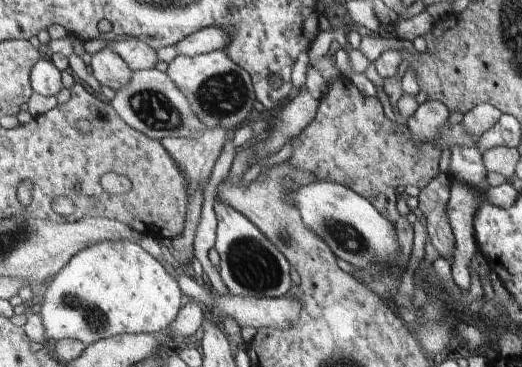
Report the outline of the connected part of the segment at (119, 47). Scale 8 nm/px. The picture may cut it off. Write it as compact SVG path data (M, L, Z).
M124 35L114 36L113 40L107 42L107 45L117 55L121 55L128 67L131 67L133 71L148 71L149 69L154 69L155 65L159 63L157 51L141 39Z

